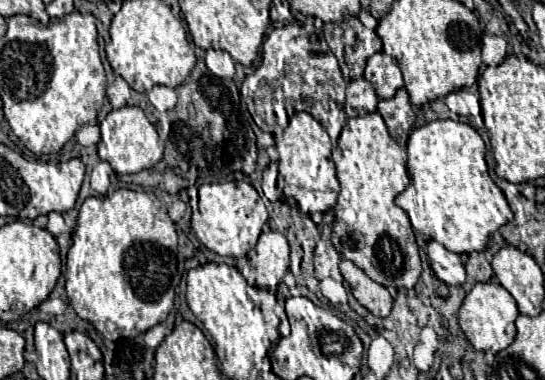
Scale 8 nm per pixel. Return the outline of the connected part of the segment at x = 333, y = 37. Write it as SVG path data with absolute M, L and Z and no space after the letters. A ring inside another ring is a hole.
M357 16L341 22L327 22L323 26L323 34L331 52L339 60L345 80L363 76L367 58L383 46L377 32L365 28Z

